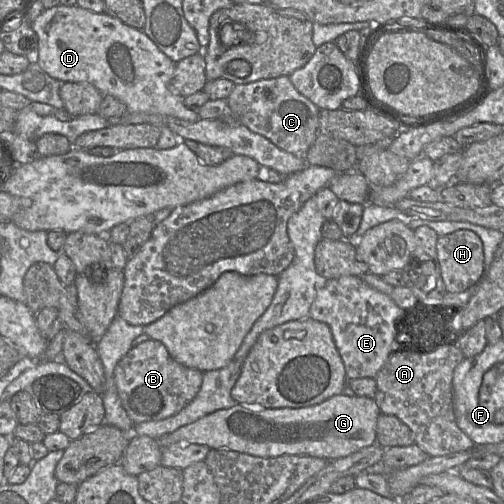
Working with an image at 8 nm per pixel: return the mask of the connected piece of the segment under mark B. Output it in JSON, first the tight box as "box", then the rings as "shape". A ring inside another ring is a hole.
{"box":[114,338,203,424],"shape":[[[152,338],[133,346],[116,364],[114,379],[121,403],[133,424],[157,421],[180,412],[198,393],[203,379],[203,372],[189,368],[177,362],[165,345]]]}

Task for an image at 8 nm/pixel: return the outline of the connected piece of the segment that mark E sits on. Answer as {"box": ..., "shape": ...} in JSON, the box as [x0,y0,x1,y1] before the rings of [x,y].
{"box":[308,275,405,380],"shape":[[[344,275],[327,279],[316,294],[309,310],[308,317],[326,323],[332,332],[335,345],[343,360],[347,380],[363,377],[376,377],[390,356],[399,351],[399,343],[395,340],[395,328],[405,309],[400,308],[390,296],[367,284],[361,276]]]}

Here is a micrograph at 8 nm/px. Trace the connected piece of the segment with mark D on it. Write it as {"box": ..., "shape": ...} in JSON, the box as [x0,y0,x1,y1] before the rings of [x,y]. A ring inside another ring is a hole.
{"box":[31,5,200,122],"shape":[[[58,5],[50,9],[45,9],[33,22],[31,27],[38,36],[38,64],[51,77],[61,82],[86,82],[95,86],[103,95],[112,95],[121,100],[127,107],[129,113],[151,113],[173,116],[181,120],[196,122],[200,119],[197,112],[184,105],[184,97],[171,91],[171,79],[175,70],[176,63],[166,56],[157,45],[143,32],[124,24],[121,20],[111,17],[105,13],[94,13],[83,9],[77,5],[63,6]]]}

